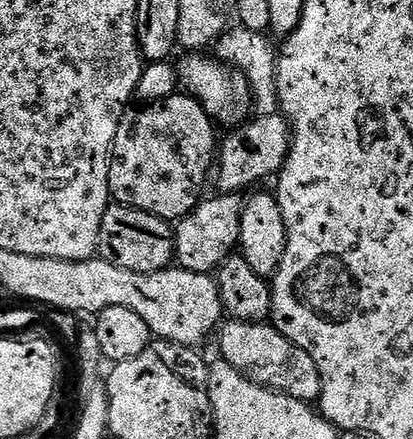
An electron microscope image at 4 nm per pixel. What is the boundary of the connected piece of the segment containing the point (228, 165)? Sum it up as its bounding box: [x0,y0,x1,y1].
[217,112,293,196]

